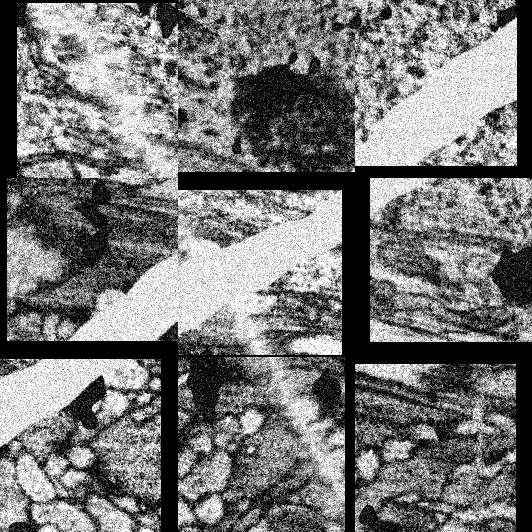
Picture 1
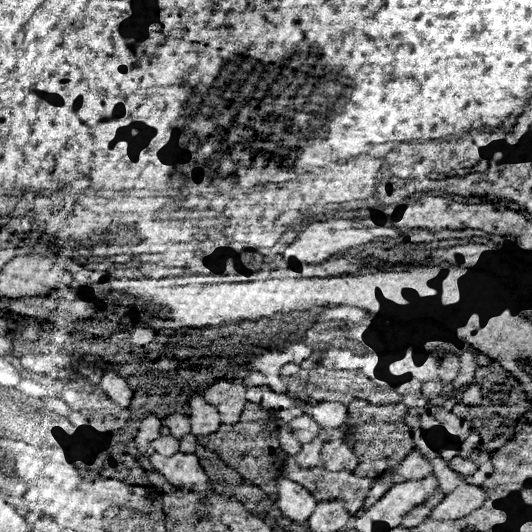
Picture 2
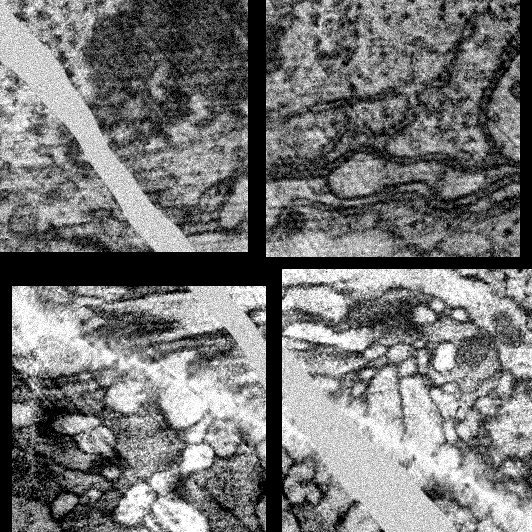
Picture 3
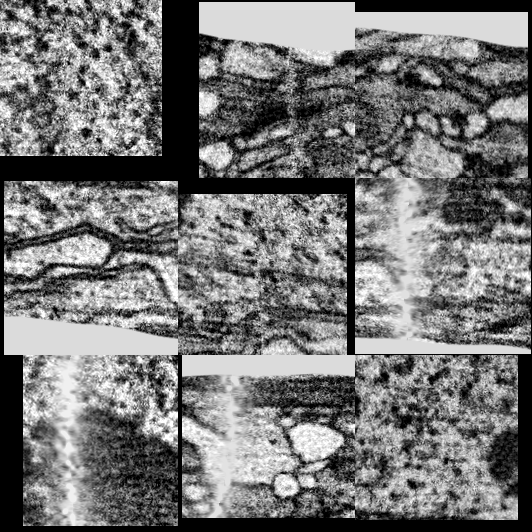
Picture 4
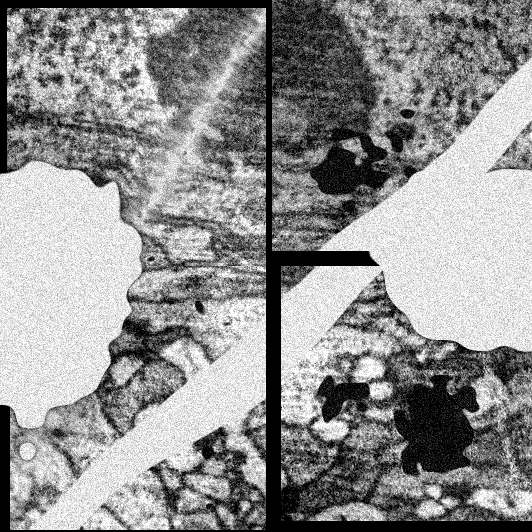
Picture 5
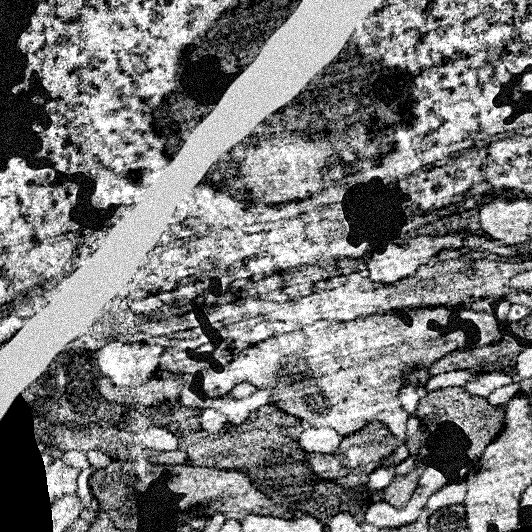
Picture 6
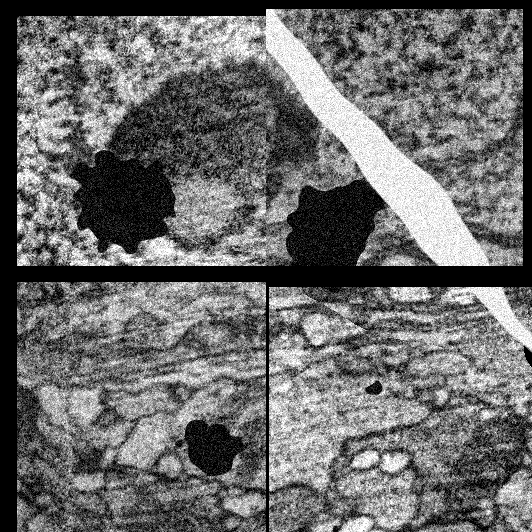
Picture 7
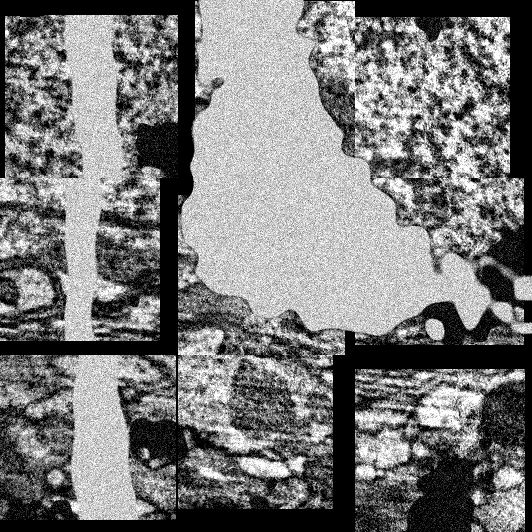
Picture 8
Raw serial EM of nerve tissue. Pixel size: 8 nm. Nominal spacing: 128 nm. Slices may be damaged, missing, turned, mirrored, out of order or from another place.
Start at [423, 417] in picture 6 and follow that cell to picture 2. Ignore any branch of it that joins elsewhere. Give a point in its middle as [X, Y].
[314, 386]

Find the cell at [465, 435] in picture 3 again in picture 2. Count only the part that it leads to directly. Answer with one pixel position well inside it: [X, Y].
[463, 466]

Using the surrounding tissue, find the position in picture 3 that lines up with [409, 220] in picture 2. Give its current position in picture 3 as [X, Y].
[339, 172]

